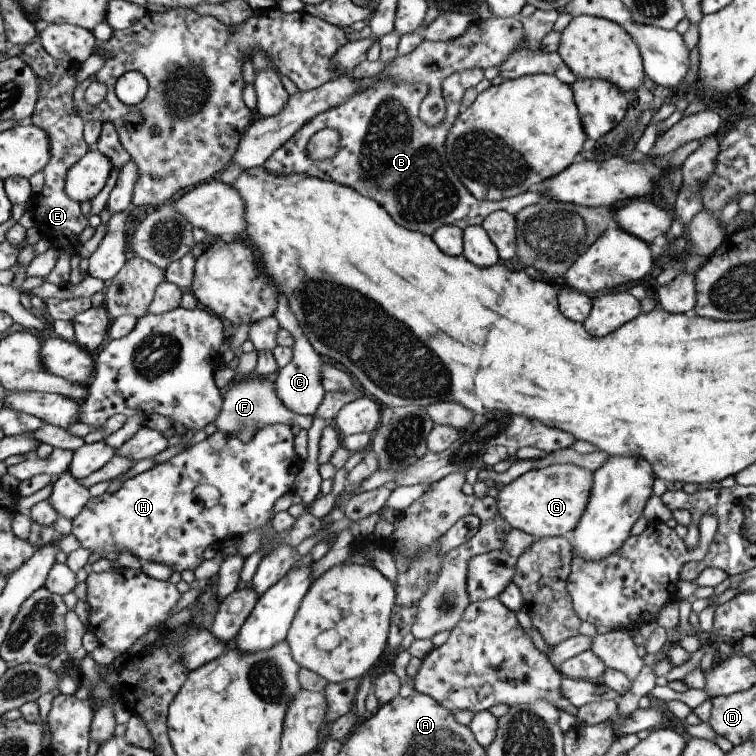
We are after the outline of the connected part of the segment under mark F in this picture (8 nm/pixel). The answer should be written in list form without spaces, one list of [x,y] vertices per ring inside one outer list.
[[[253,375],[249,377],[235,377],[232,386],[222,395],[220,411],[217,413],[212,424],[216,430],[224,432],[226,435],[234,436],[241,442],[247,442],[255,432],[265,425],[273,423],[298,424],[299,428],[309,428],[312,416],[296,415],[294,412],[286,409],[281,402],[275,390],[273,390],[272,379],[262,379]]]

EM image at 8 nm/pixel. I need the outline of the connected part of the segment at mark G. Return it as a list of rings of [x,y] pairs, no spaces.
[[[563,463],[533,469],[507,485],[498,487],[496,509],[510,528],[519,529],[536,539],[561,537],[571,532],[589,500],[592,472],[580,466]]]

